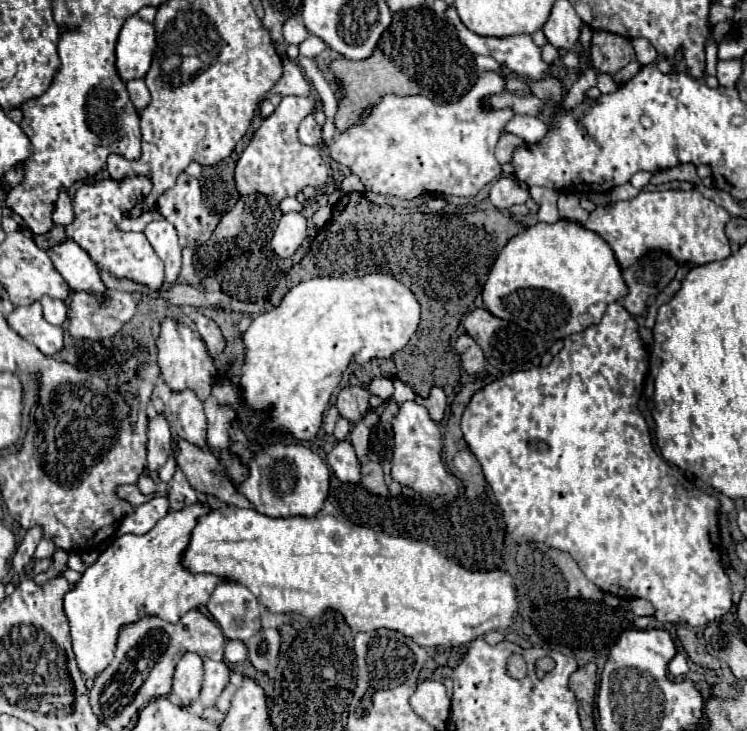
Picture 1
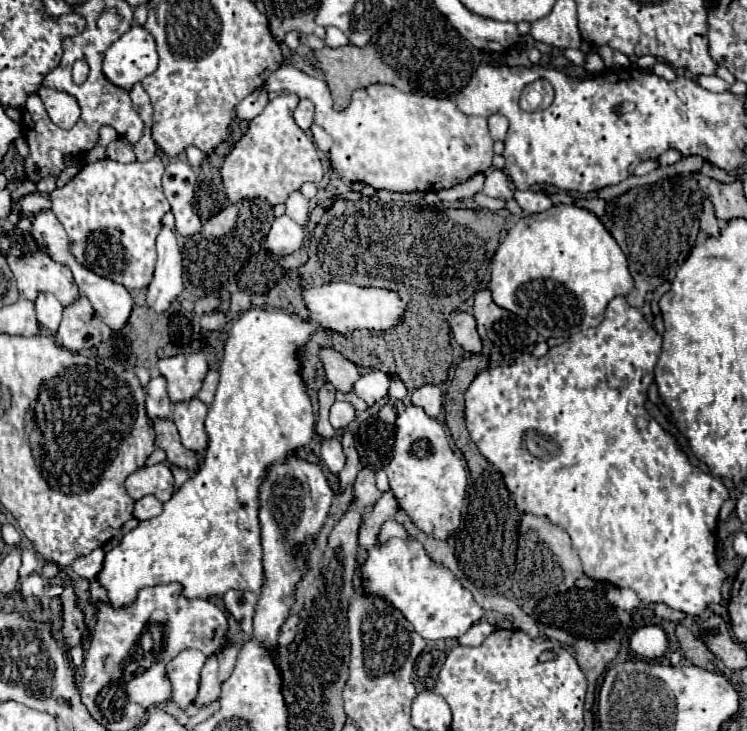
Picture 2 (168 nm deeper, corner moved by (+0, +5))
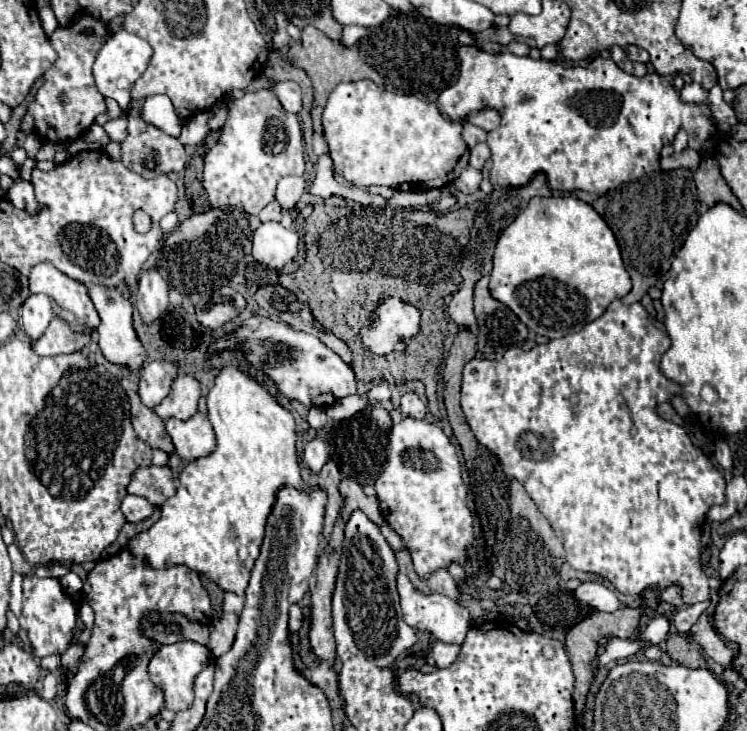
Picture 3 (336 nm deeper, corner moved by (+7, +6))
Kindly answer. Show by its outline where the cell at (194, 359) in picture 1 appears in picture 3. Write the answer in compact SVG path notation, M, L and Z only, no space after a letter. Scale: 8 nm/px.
M177 374L171 386L169 396L155 408L155 412L167 420L167 418L181 418L187 420L197 410L197 400L201 396L199 382L191 374Z

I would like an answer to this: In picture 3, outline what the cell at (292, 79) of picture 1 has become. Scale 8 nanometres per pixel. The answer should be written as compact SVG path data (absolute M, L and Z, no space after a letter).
M371 80L339 84L323 110L323 136L329 146L333 170L355 186L389 186L393 190L431 190L443 188L469 164L469 146L461 140L463 122L443 116L433 102L425 102L411 94L393 94Z

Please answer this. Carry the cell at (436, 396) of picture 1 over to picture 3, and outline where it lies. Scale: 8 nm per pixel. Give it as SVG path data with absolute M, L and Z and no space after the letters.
M407 392L401 396L401 412L411 416L411 418L417 418L417 420L423 420L425 414L427 414L427 406L423 402L423 398L415 392Z

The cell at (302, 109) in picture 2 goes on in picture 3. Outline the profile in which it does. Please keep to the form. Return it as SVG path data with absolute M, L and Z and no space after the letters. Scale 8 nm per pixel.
M277 82L273 86L273 92L277 94L281 106L289 112L289 114L299 114L301 112L301 88L297 82Z

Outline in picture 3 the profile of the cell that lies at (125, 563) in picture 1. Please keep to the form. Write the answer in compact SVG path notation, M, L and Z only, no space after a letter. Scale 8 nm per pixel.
M227 364L215 376L215 384L207 394L207 410L217 438L215 452L185 466L185 470L179 474L175 496L161 504L161 518L151 528L135 534L127 544L127 552L149 564L153 570L185 564L191 572L207 576L219 588L243 596L249 584L251 568L259 556L265 520L275 502L275 492L281 486L293 486L299 490L307 488L299 474L295 418L267 392L265 384L235 364Z

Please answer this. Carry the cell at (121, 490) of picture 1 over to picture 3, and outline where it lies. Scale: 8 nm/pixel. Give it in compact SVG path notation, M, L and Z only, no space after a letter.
M141 466L133 472L127 492L135 496L143 496L151 504L161 506L167 498L175 494L173 474L169 466Z

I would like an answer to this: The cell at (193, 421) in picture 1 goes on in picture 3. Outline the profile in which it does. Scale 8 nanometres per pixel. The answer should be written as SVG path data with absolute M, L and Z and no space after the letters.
M195 412L189 420L167 420L167 434L175 444L175 452L183 460L195 460L215 450L215 434L203 412Z

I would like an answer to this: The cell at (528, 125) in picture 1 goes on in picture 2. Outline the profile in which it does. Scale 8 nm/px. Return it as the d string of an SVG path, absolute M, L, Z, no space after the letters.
M490 115L488 117L488 129L490 129L490 137L494 141L504 139L506 131L508 131L508 119L504 115Z

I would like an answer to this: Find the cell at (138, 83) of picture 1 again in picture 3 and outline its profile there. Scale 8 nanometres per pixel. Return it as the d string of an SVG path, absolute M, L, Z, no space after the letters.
M131 106L129 108L129 128L127 128L127 138L121 142L121 148L123 148L123 156L121 156L121 162L131 168L133 172L145 176L145 178L153 178L157 174L169 174L169 172L179 172L185 162L187 162L187 156L185 156L185 148L183 144L161 132L159 128L153 128L151 124L145 124L145 120L141 120L141 116L137 116L137 106Z

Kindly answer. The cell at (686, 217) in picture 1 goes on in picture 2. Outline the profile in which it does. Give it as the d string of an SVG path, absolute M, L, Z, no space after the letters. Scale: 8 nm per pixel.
M704 199L704 213L702 213L702 225L700 225L700 231L704 235L716 235L720 231L718 227L718 219L714 215L714 209L712 205L708 205L708 199Z

